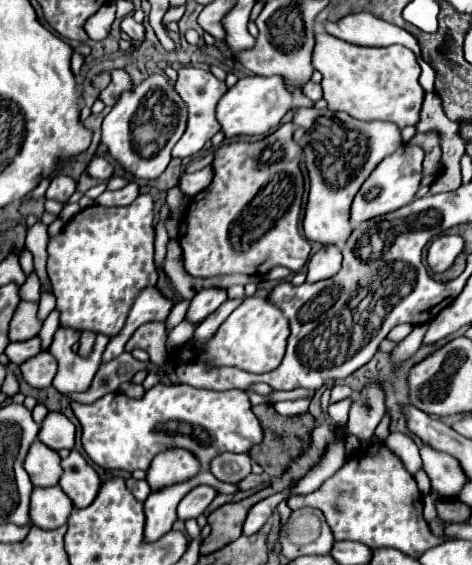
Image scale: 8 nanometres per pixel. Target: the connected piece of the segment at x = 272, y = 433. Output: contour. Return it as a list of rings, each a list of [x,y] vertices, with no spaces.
[[[256,405],[254,409],[254,415],[258,417],[258,421],[262,423],[262,431],[264,431],[264,439],[262,443],[254,445],[250,449],[250,457],[252,461],[256,461],[270,477],[280,477],[288,463],[292,459],[296,459],[302,449],[308,445],[310,441],[310,433],[312,433],[312,427],[314,427],[314,417],[310,413],[304,413],[304,415],[298,415],[298,417],[282,417],[274,411],[272,405]]]

